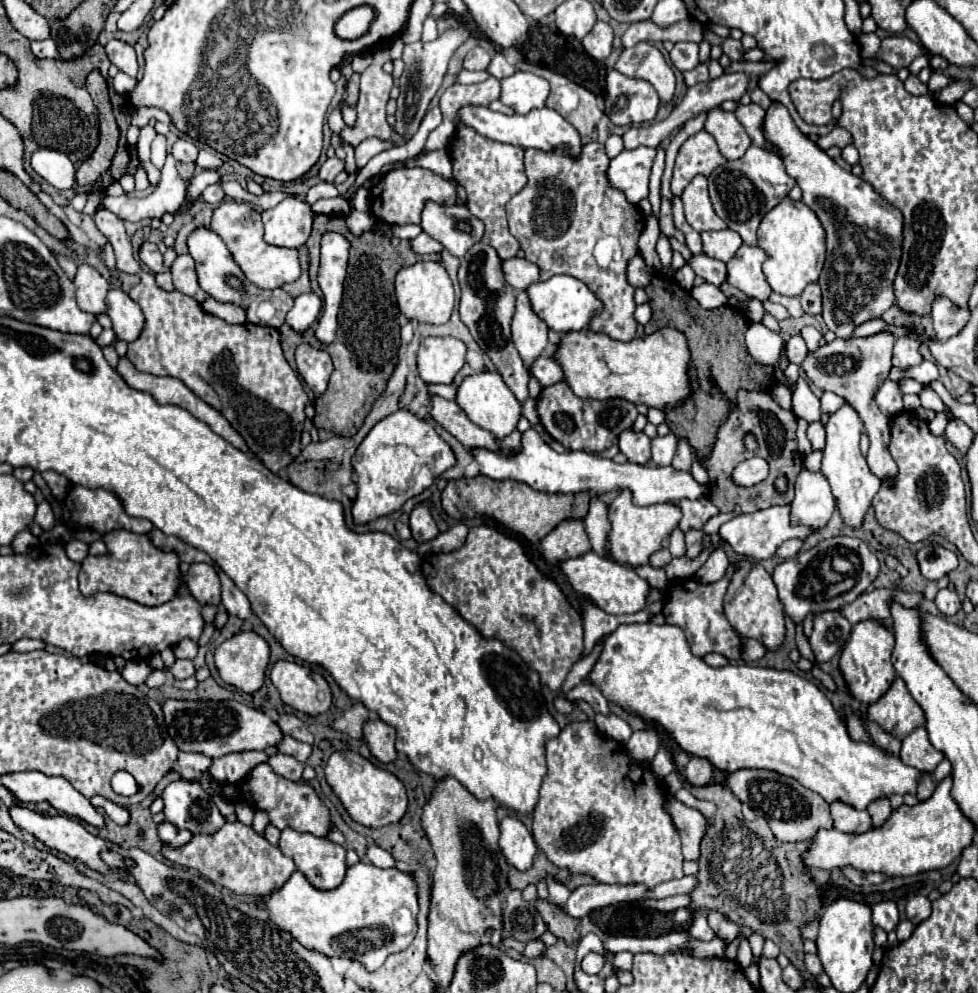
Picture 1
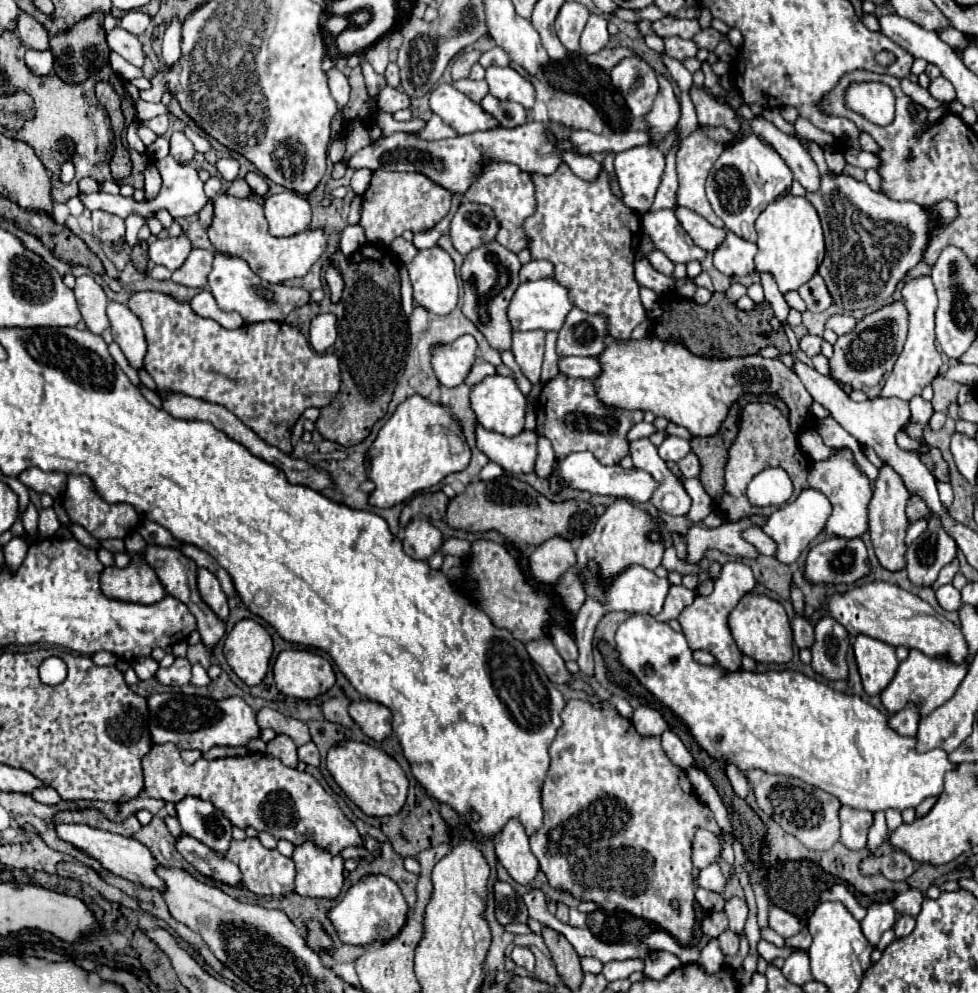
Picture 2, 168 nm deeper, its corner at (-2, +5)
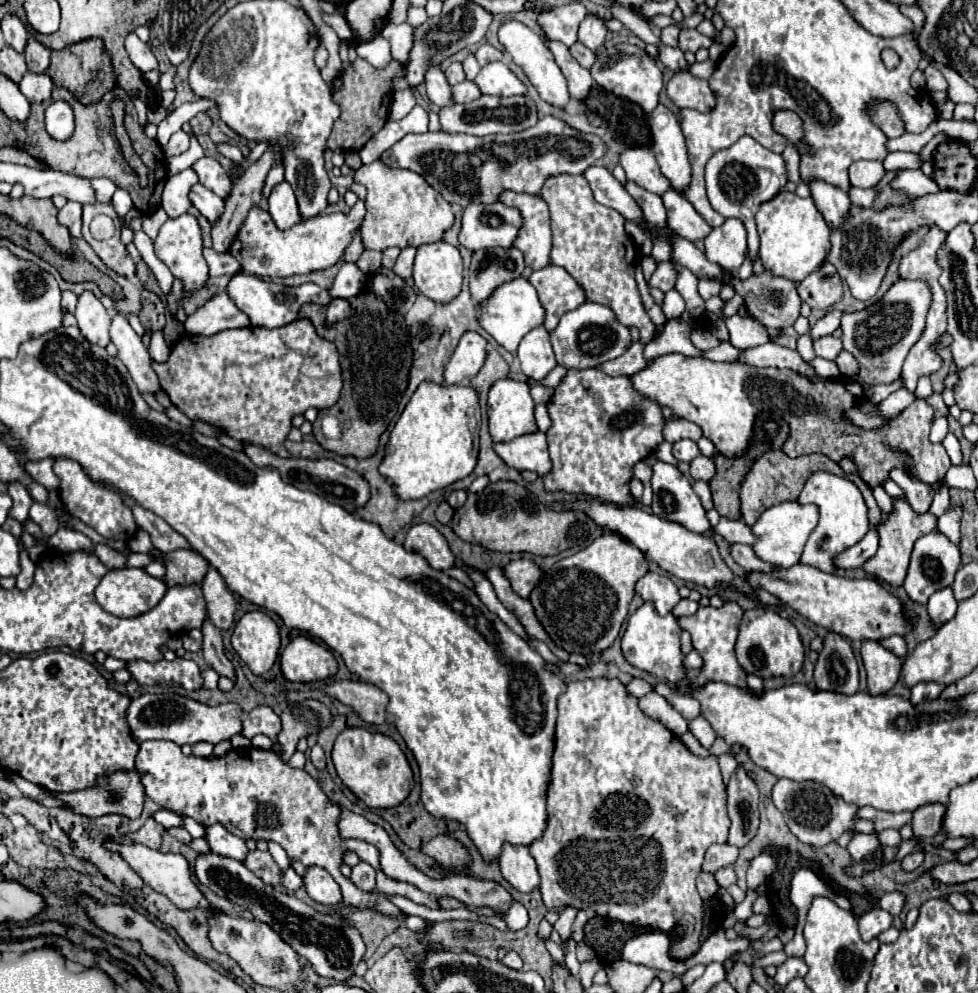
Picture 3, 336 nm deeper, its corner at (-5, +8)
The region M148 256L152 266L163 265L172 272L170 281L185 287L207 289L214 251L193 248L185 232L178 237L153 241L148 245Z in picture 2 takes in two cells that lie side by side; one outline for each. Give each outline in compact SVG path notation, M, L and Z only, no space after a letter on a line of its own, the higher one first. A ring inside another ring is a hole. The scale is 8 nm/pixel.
M185 232L178 237L157 239L148 245L149 262L152 266L163 265L173 272L180 269L194 248Z
M194 248L188 255L185 264L172 272L170 281L185 287L207 289L213 261L213 250Z

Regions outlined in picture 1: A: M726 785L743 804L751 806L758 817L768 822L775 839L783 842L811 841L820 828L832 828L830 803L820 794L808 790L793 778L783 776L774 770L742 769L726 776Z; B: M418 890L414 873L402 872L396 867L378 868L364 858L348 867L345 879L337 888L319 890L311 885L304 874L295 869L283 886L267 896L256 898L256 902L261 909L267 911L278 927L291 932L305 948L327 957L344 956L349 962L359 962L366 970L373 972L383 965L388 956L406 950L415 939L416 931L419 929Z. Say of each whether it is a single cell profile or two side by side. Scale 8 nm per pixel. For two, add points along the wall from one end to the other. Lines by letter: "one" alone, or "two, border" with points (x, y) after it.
A: one
B: one

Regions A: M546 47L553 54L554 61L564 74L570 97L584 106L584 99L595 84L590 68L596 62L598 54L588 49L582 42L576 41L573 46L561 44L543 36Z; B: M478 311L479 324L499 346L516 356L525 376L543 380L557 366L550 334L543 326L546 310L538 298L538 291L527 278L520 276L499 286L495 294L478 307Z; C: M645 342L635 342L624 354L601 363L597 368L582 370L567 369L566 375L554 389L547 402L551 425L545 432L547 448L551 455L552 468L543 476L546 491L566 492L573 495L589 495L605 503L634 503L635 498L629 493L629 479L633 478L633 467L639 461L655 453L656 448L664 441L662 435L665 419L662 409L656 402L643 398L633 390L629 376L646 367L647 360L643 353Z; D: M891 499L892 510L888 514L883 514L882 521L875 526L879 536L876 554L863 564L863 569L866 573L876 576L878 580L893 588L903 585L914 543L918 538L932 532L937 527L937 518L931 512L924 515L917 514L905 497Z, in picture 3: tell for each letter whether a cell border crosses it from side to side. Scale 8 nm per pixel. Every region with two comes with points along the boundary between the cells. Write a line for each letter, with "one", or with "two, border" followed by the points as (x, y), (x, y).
A: two, border (569, 47), (569, 53), (582, 66), (588, 69)
B: two, border (542, 326), (534, 327), (519, 342), (516, 355)
C: two, border (596, 368), (608, 375), (628, 377)
D: one

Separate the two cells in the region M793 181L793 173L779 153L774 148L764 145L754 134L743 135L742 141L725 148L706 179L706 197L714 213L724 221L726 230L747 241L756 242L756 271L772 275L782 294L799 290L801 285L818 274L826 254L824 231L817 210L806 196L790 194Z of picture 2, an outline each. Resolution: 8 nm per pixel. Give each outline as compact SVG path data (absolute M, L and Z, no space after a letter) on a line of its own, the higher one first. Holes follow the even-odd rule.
M746 134L743 135L742 141L725 148L715 161L706 179L706 197L714 213L724 221L726 230L747 241L756 242L758 233L755 222L757 222L757 218L770 203L790 194L793 181L793 173L781 159L779 153L774 148L764 145L758 136Z
M788 194L776 199L762 211L755 227L758 233L758 251L754 257L756 271L772 275L782 294L799 290L818 274L826 254L824 231L817 210L806 196Z

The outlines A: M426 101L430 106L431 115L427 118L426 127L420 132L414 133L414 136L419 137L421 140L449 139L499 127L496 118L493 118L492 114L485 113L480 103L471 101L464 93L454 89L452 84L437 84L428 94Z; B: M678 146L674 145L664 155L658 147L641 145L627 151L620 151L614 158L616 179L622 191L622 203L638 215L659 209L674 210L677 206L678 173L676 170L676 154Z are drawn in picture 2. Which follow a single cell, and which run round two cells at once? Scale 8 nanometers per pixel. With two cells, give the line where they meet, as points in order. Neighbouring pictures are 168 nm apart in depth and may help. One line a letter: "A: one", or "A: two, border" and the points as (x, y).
A: two, border (431, 113), (435, 113), (449, 127), (454, 128), (460, 134)
B: two, border (666, 155), (664, 169), (652, 200), (651, 209)

